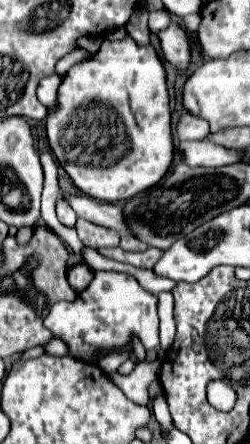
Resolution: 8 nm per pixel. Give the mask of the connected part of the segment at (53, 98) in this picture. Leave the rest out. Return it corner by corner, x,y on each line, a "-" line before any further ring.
53,74
49,78
43,78
39,88
37,88
37,96
39,102
47,108
47,112
55,112
57,110
57,88
61,84
61,76

